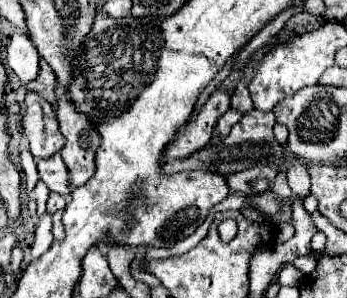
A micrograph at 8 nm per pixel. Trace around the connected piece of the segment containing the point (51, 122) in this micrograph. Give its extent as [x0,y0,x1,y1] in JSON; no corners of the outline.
[21,92,65,158]

